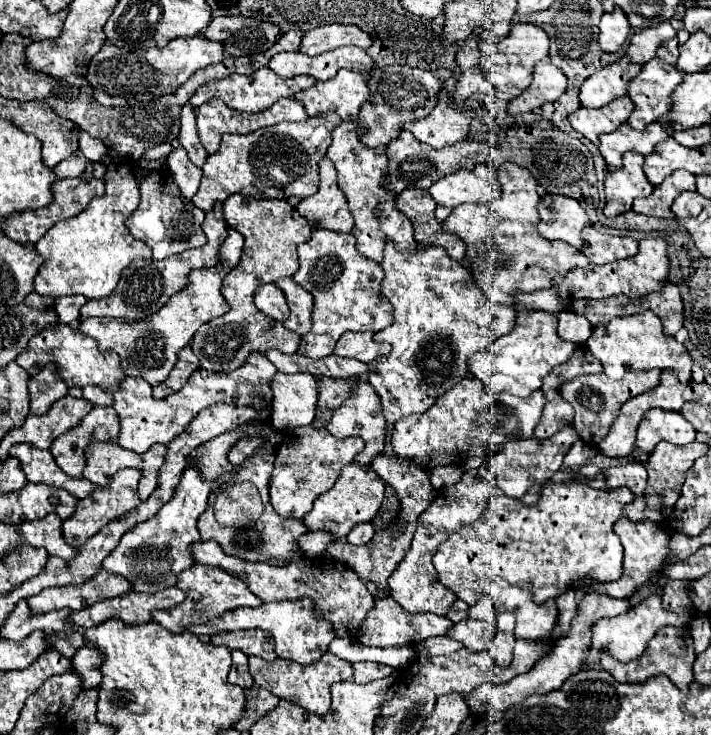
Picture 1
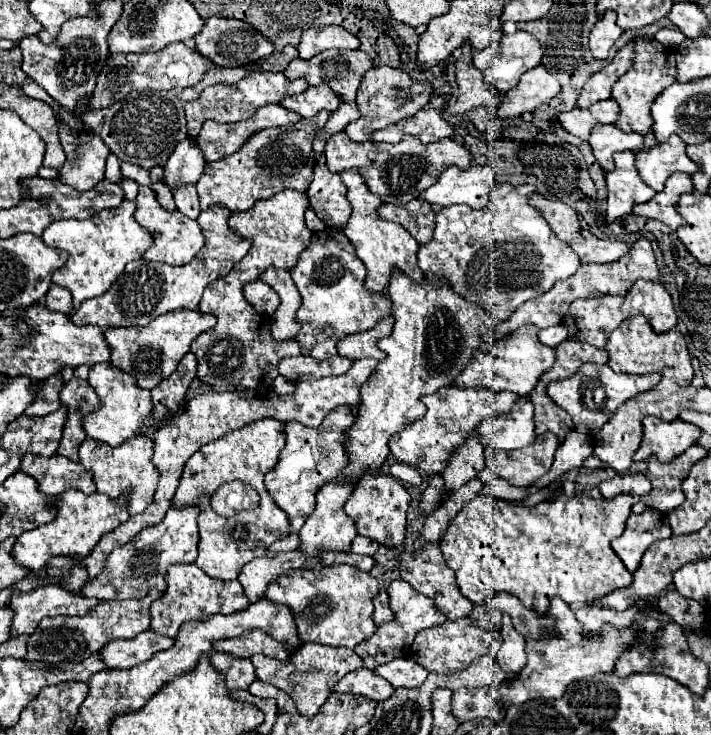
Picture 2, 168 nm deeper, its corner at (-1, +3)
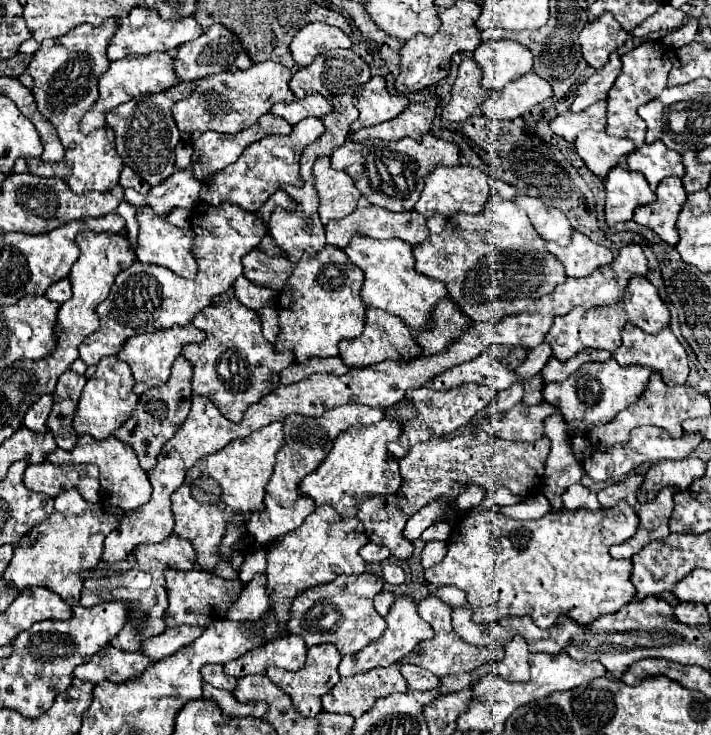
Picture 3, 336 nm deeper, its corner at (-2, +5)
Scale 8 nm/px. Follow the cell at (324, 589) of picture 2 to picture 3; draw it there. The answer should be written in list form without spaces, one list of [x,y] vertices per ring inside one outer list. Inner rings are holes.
[[[371,572],[341,574],[327,584],[319,584],[299,592],[291,600],[289,620],[285,624],[289,634],[297,634],[305,640],[307,648],[317,644],[335,644],[341,654],[359,652],[369,640],[375,640],[385,630],[383,616],[373,608],[373,598],[383,590],[383,580]]]

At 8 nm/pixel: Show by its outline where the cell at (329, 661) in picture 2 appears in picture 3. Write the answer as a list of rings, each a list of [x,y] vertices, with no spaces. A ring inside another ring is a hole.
[[[317,644],[317,646],[311,646],[307,650],[307,662],[301,670],[289,672],[289,670],[283,670],[283,668],[267,668],[267,676],[271,678],[271,682],[275,686],[279,686],[283,692],[287,692],[291,696],[299,714],[317,716],[323,710],[321,696],[327,694],[339,682],[337,666],[339,666],[341,658],[343,656],[337,652],[337,648],[333,648],[333,644]]]

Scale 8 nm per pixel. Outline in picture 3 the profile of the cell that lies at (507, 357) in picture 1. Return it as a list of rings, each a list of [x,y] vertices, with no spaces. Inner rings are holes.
[[[489,346],[477,358],[473,358],[469,362],[463,362],[459,366],[449,368],[447,372],[435,376],[433,382],[431,382],[431,386],[435,390],[451,390],[451,388],[457,388],[461,384],[475,382],[475,384],[487,384],[495,392],[505,390],[505,388],[511,388],[513,384],[519,384],[521,382],[521,376],[517,376],[519,374],[517,370],[527,360],[529,352],[531,352],[531,348],[523,348],[523,346]]]

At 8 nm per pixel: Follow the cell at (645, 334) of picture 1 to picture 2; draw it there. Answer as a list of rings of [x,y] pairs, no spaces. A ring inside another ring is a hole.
[[[642,314],[626,318],[610,334],[606,350],[610,352],[608,366],[614,372],[620,372],[620,374],[624,372],[624,374],[638,374],[638,376],[642,376],[642,374],[662,372],[664,368],[672,368],[676,384],[680,384],[680,386],[688,386],[692,382],[692,378],[694,378],[694,370],[692,370],[692,364],[690,364],[690,356],[688,356],[688,350],[686,350],[684,336],[680,332],[676,332],[676,330],[668,330],[664,334],[652,332],[648,322],[644,322]]]

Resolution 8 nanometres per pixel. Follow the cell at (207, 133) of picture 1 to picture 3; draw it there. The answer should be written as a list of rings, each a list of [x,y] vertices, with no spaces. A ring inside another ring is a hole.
[[[265,114],[265,116],[261,116],[261,120],[257,120],[257,124],[249,126],[249,128],[237,132],[237,134],[221,134],[221,132],[213,132],[213,130],[203,132],[203,136],[193,144],[193,150],[195,150],[195,152],[193,152],[191,168],[193,168],[193,172],[195,172],[195,178],[197,178],[197,180],[203,180],[203,178],[209,176],[211,172],[217,172],[217,170],[229,166],[231,162],[235,162],[235,160],[241,156],[241,152],[243,152],[249,144],[253,144],[253,142],[257,142],[257,140],[269,136],[269,134],[289,134],[291,128],[293,128],[293,126],[287,124],[285,118],[275,116],[275,114]]]

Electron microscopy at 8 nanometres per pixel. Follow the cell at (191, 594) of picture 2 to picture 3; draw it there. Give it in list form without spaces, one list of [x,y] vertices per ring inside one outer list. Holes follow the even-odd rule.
[[[199,568],[193,570],[167,570],[165,572],[165,588],[169,596],[169,608],[163,616],[167,628],[177,628],[181,624],[187,626],[199,626],[207,628],[209,624],[215,624],[217,620],[223,620],[231,604],[239,598],[243,590],[243,582],[239,578],[225,580],[213,572],[205,572]]]

